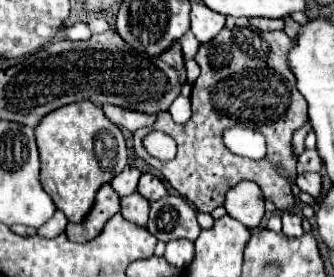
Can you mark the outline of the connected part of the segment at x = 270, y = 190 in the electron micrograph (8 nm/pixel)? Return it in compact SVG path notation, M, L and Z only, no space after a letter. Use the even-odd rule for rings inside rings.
M226 17L224 29L212 41L200 45L200 49L196 53L196 63L200 65L202 73L192 87L192 117L190 117L190 121L184 123L184 127L182 127L182 125L176 125L168 113L158 113L158 119L152 125L152 129L170 135L178 143L176 157L172 161L160 161L160 159L150 157L146 153L146 149L142 147L142 137L144 137L146 129L134 131L134 151L136 151L136 155L140 159L144 159L148 165L152 165L156 171L160 171L162 177L202 213L212 213L216 207L220 207L224 203L226 191L230 187L238 185L240 181L258 183L264 197L270 199L276 205L278 211L290 211L294 207L294 195L292 195L292 189L290 189L290 181L280 177L274 167L282 165L286 171L292 173L292 177L296 177L296 157L292 153L292 133L308 121L308 103L298 93L296 77L288 67L286 53L290 51L290 47L292 47L292 39L284 31L266 31L264 33L260 29L250 27L250 23L244 23L244 19ZM236 123L252 127L266 137L268 155L264 159L254 161L254 159L238 157L224 147L222 131L230 125L236 125Z

